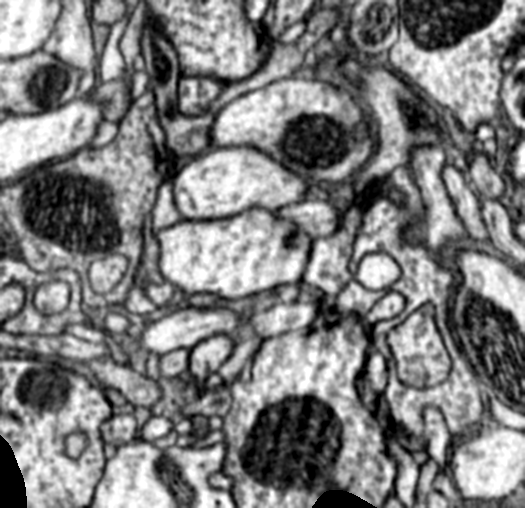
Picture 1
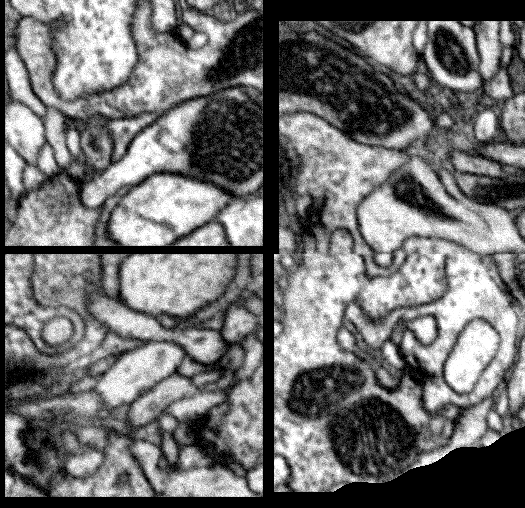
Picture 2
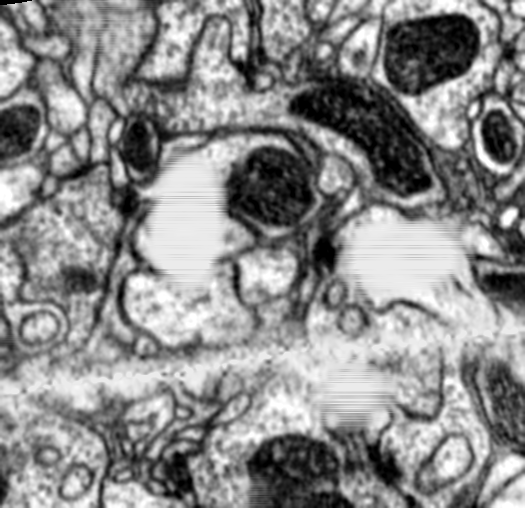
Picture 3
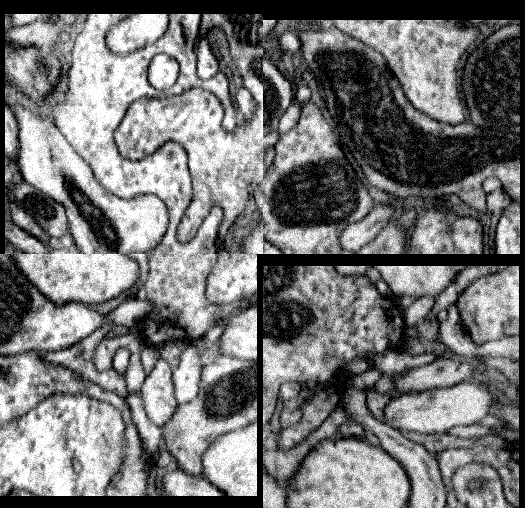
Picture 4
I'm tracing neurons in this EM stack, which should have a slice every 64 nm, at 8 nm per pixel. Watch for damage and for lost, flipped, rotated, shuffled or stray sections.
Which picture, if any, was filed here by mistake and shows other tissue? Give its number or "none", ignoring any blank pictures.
none

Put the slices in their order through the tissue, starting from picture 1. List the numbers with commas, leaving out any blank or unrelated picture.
1, 3, 2, 4

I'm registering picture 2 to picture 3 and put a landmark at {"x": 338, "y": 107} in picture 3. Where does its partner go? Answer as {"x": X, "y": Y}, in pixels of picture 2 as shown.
{"x": 291, "y": 69}

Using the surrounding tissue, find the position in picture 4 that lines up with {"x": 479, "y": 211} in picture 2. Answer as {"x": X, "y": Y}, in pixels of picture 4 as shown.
{"x": 52, "y": 192}

